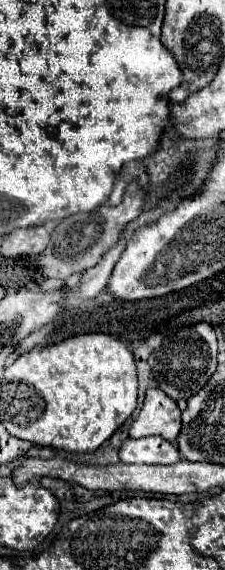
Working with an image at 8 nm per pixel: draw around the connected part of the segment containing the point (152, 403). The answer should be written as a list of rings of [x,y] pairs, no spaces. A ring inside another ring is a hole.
[[[147,389],[145,405],[129,429],[131,439],[159,435],[165,441],[175,441],[181,431],[181,411],[175,401],[163,395],[161,389]]]

